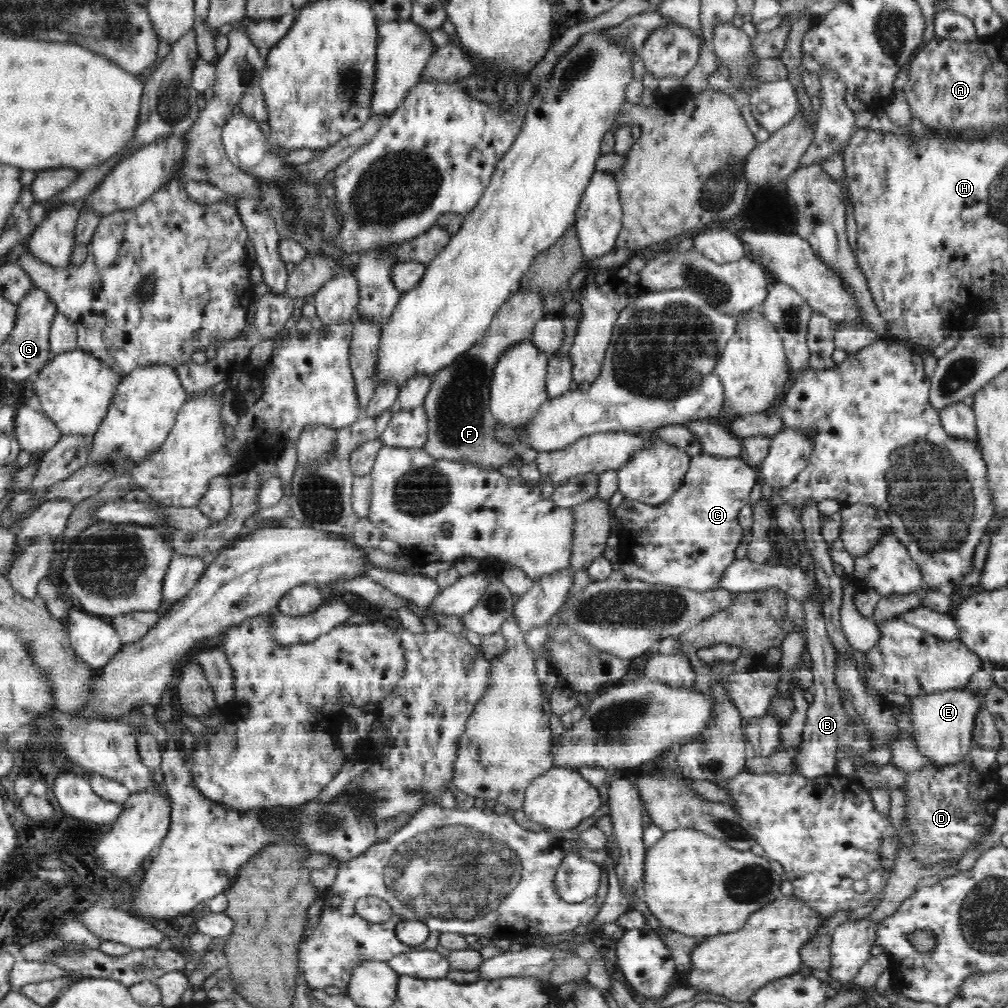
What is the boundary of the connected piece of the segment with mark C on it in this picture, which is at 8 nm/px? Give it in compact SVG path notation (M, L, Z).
M701 452L692 458L690 470L683 480L676 494L660 506L624 499L614 508L613 530L617 533L615 537L620 540L617 549L621 566L619 570L630 580L643 580L651 584L663 583L702 593L709 589L720 589L722 574L736 560L736 548L743 542L744 530L738 523L738 516L744 505L749 504L752 488L760 481L759 471L749 466L744 457L721 458Z

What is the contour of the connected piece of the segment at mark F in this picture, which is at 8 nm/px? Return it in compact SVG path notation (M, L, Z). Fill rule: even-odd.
M520 292L513 293L496 311L494 318L488 327L487 336L480 338L479 342L466 352L466 356L460 356L454 363L432 377L433 381L423 400L424 410L428 417L428 430L426 447L423 450L433 458L448 461L463 461L466 463L482 465L484 467L495 467L499 469L504 464L512 464L512 461L521 456L521 448L505 447L504 444L496 442L493 438L493 429L496 428L497 420L490 410L490 390L489 385L492 382L493 368L497 360L500 360L503 352L512 348L514 344L530 339L535 330L535 324L542 320L542 296L543 292Z

